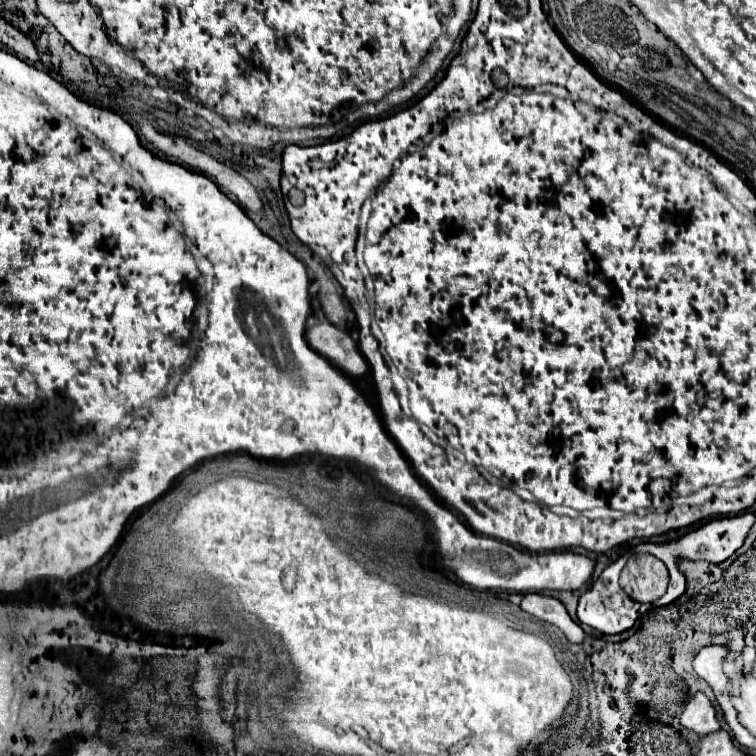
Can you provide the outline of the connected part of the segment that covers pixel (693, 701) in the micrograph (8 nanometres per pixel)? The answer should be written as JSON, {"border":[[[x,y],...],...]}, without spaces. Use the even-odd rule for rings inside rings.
{"border":[[[703,692],[693,694],[687,702],[685,702],[685,710],[681,714],[681,724],[689,730],[693,730],[699,736],[717,732],[721,728],[715,708],[709,702],[709,698]]]}

